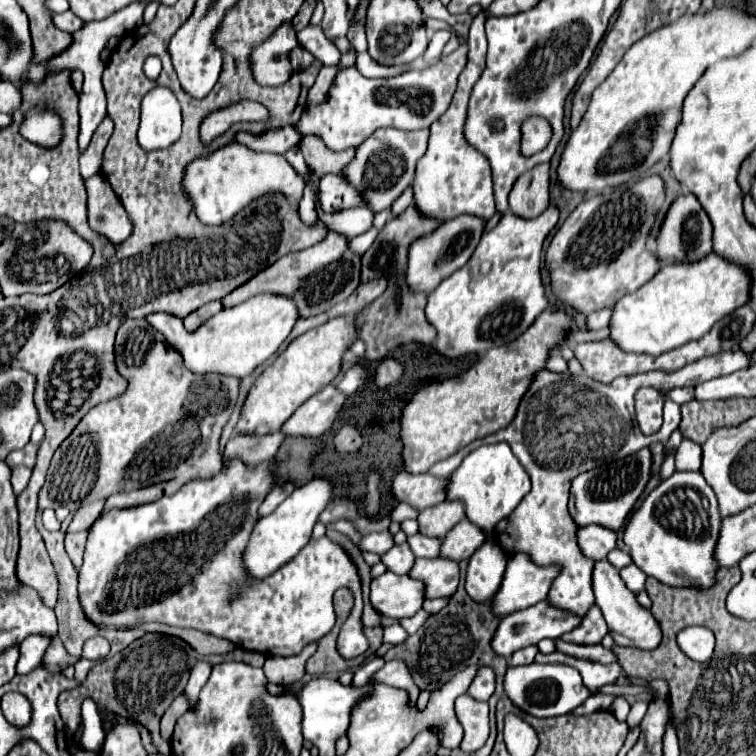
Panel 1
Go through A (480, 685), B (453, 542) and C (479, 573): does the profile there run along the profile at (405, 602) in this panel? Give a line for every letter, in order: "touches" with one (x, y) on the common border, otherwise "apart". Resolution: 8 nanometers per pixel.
A: apart
B: apart
C: apart

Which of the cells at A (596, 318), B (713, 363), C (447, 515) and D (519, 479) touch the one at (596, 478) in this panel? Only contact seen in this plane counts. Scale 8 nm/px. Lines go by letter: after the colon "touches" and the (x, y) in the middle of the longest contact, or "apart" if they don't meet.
A: apart
B: touches (591, 469)
C: apart
D: apart

